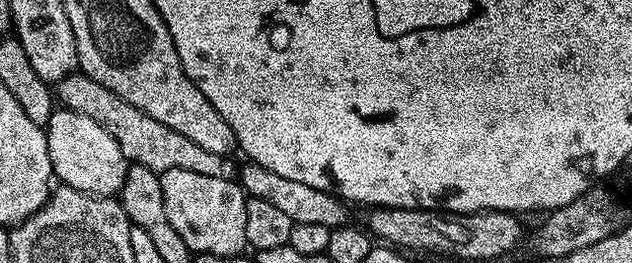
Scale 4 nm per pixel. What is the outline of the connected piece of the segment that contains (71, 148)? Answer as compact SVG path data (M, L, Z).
M63 107L53 108L46 126L48 150L53 178L61 185L74 187L74 191L89 193L95 197L116 197L126 179L129 161L122 155L122 147L106 131L106 127L94 123L87 115Z

